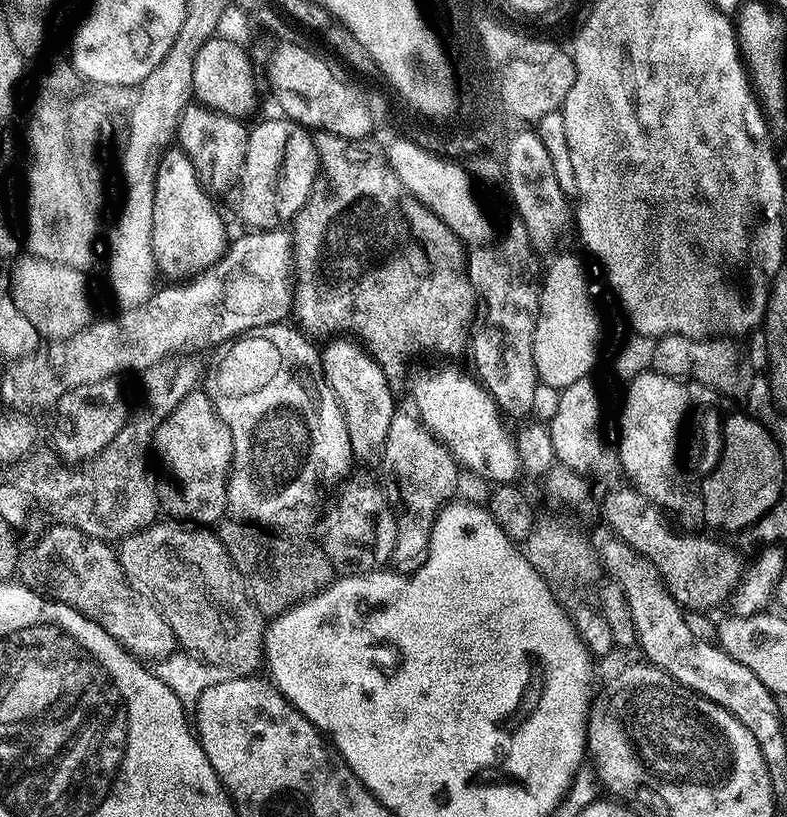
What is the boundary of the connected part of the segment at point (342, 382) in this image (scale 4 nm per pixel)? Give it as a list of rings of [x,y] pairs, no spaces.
[[[332,338],[322,348],[322,363],[324,365],[324,377],[334,390],[334,394],[340,403],[342,414],[346,418],[346,434],[350,434],[350,450],[353,461],[368,464],[371,460],[379,461],[384,454],[386,446],[386,433],[390,430],[390,418],[398,410],[398,404],[392,398],[392,392],[388,386],[388,378],[380,369],[381,361],[373,358],[359,343],[348,338]]]

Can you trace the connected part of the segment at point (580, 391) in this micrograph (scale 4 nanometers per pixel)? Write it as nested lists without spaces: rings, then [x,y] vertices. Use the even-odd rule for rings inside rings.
[[[585,378],[559,389],[557,396],[560,397],[556,400],[552,421],[546,424],[555,459],[575,472],[585,474],[598,467],[604,456],[604,440],[600,437],[600,396],[590,381]]]

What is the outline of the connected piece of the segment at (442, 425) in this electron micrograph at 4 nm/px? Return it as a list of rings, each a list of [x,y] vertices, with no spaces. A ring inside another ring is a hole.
[[[440,370],[422,377],[412,390],[415,411],[424,427],[444,443],[463,469],[466,467],[494,484],[511,483],[519,471],[513,437],[502,424],[495,400],[477,379],[469,376],[456,370]]]

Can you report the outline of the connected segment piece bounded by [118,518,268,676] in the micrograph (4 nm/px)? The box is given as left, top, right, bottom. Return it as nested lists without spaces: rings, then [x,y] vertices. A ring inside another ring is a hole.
[[[171,518],[172,520],[157,519],[144,529],[123,539],[120,544],[118,555],[120,563],[125,571],[130,571],[133,579],[140,582],[140,579],[146,583],[145,589],[155,602],[156,606],[164,614],[164,617],[170,622],[171,629],[174,630],[177,643],[188,653],[197,656],[199,659],[214,666],[233,669],[237,676],[253,675],[259,667],[262,668],[265,661],[264,646],[265,634],[267,632],[267,619],[265,613],[257,606],[256,601],[251,594],[251,587],[246,574],[241,571],[239,566],[233,560],[232,553],[226,550],[225,544],[221,540],[219,533],[207,525],[197,524],[195,521],[185,521],[180,518]]]

